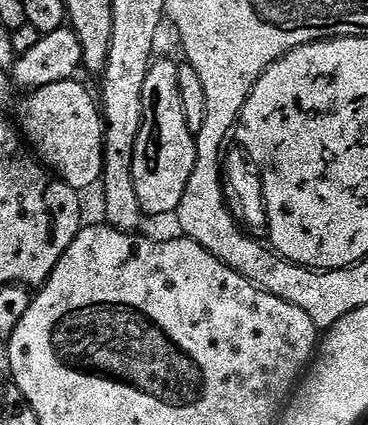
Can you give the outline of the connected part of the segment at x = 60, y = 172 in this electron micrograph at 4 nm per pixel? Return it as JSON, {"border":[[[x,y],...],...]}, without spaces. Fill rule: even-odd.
{"border":[[[75,78],[63,79],[29,90],[20,103],[18,127],[27,146],[49,172],[76,192],[84,193],[87,187],[99,184],[104,168],[104,120],[97,96],[76,82]]]}

